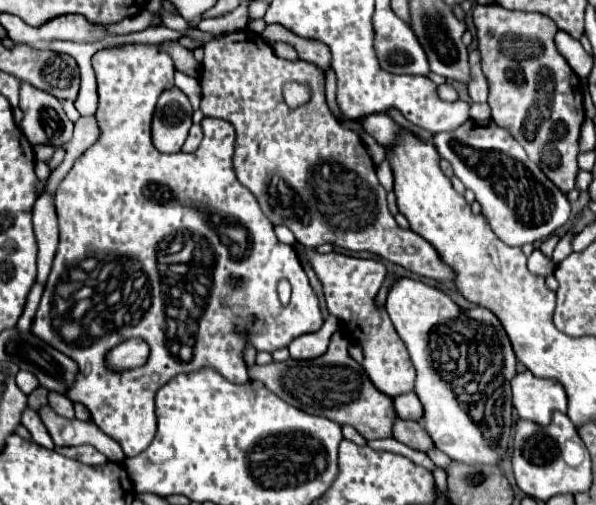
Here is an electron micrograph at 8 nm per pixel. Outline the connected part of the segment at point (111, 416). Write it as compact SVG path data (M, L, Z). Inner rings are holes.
M126 45L122 49L104 49L98 51L92 57L92 67L96 73L96 81L98 81L98 111L96 111L96 119L100 125L100 137L98 141L86 149L74 163L74 167L68 171L68 175L60 181L58 189L56 189L56 213L58 213L58 223L60 223L60 245L52 263L52 271L48 277L48 283L44 287L44 295L40 301L40 307L36 311L34 323L32 323L32 333L36 337L40 337L42 341L46 341L48 345L52 345L54 349L58 349L60 353L68 355L70 359L74 359L80 367L80 375L78 375L78 383L70 389L70 401L74 403L82 403L90 415L92 421L106 433L110 435L114 441L120 443L122 451L126 453L126 457L134 457L140 451L144 451L150 441L156 435L156 413L154 413L154 397L156 391L166 385L172 377L180 375L180 373L194 373L202 367L212 367L218 373L222 373L228 381L232 383L244 383L248 381L248 373L246 373L246 363L244 363L244 349L246 345L256 347L256 351L276 351L282 347L288 347L296 337L300 337L302 333L316 333L324 319L316 301L316 295L308 283L308 277L302 269L302 263L294 251L292 245L284 245L276 239L274 235L274 225L266 219L266 215L262 213L262 209L258 207L258 201L254 199L254 195L242 187L242 183L238 183L234 167L232 167L232 155L234 155L234 143L236 143L236 131L232 127L232 123L222 121L222 119L214 119L214 117L204 117L202 121L202 129L204 129L204 139L200 143L200 147L194 153L176 153L176 155L164 155L160 151L156 151L156 147L152 145L150 139L150 121L152 121L152 113L156 107L156 101L160 97L162 91L170 89L174 85L174 65L168 53L160 53L158 45ZM178 231L188 231L190 235L198 237L198 245L196 245L196 253L194 253L194 263L198 261L198 267L206 267L206 285L202 285L200 281L194 281L194 287L188 289L188 297L180 299L174 297L170 291L170 297L166 295L166 291L162 289L160 283L160 273L158 273L158 263L156 263L156 251L158 251L158 243L172 233ZM280 279L288 279L292 285L292 299L290 303L284 307L278 301L278 281ZM130 337L142 337L148 347L150 347L150 357L146 361L146 365L138 367L138 369L130 369L130 371L122 371L122 373L114 373L104 365L104 353L108 349L112 349L114 345L130 339Z

